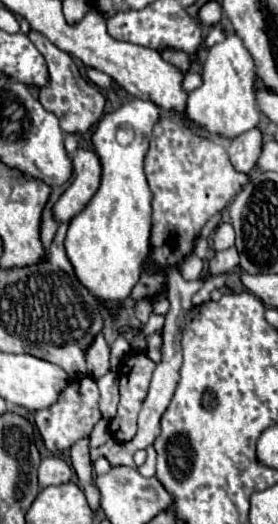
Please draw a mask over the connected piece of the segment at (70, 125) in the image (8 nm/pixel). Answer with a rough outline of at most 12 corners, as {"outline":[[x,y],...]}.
{"outline":[[38,31],[48,85],[30,85],[64,133],[86,133],[102,117],[104,95],[66,51]]}

